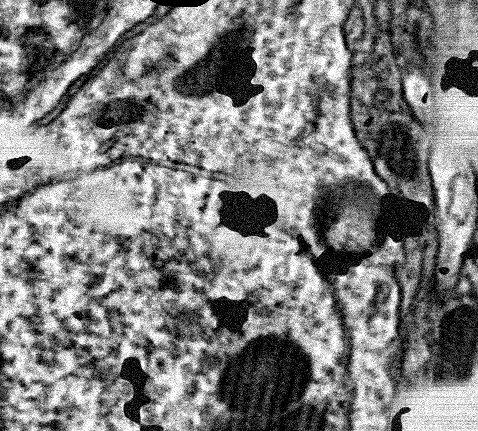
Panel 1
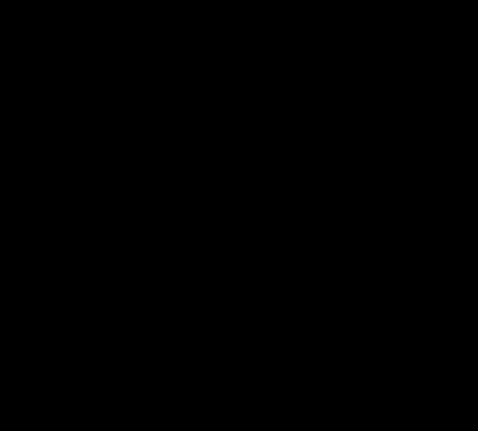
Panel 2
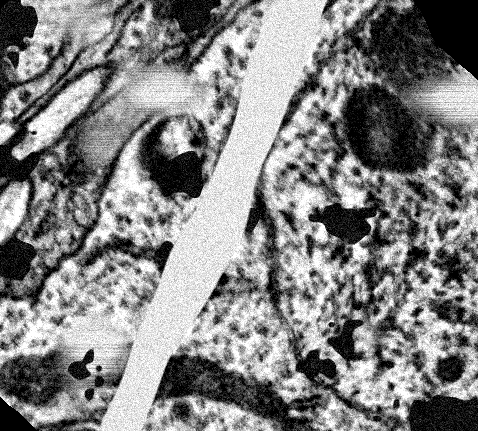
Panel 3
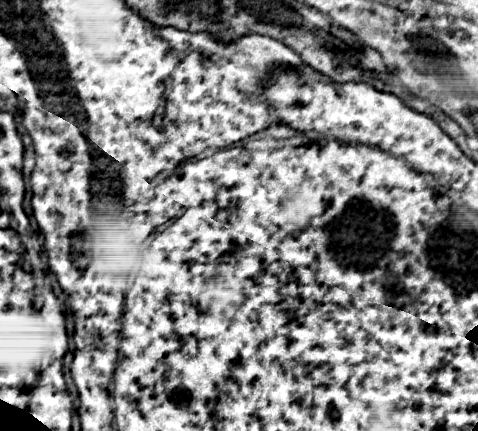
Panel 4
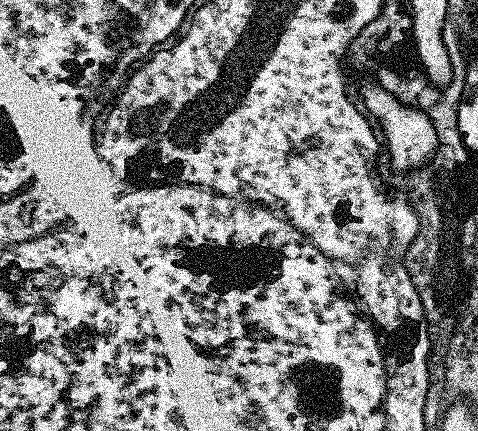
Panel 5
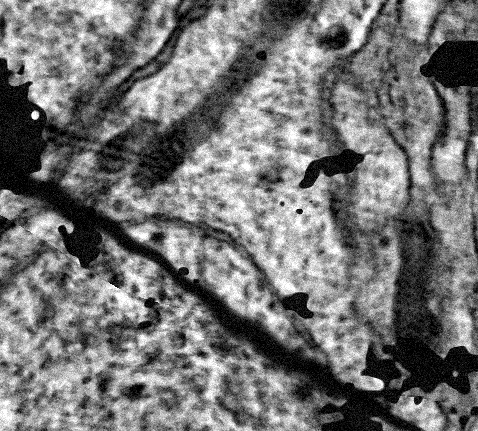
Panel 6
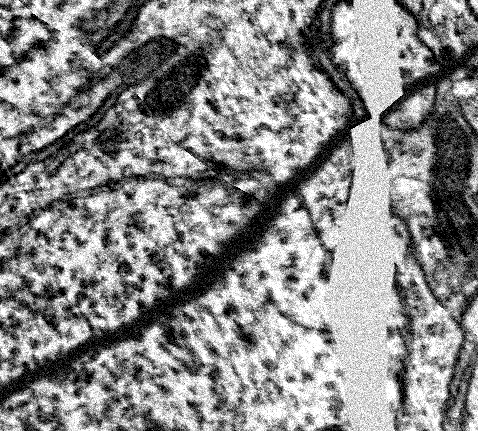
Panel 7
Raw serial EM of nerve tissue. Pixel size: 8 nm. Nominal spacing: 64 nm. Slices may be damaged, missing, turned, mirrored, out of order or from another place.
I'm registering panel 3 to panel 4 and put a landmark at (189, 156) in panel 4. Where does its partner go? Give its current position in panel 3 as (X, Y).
(270, 277)

